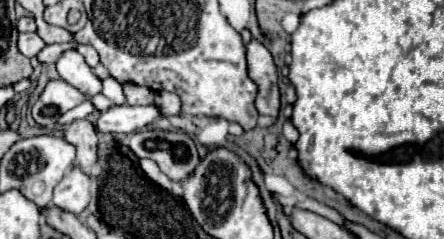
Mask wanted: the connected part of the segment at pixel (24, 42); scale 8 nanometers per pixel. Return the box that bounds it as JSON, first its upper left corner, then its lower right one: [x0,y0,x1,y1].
[18,33,44,57]

